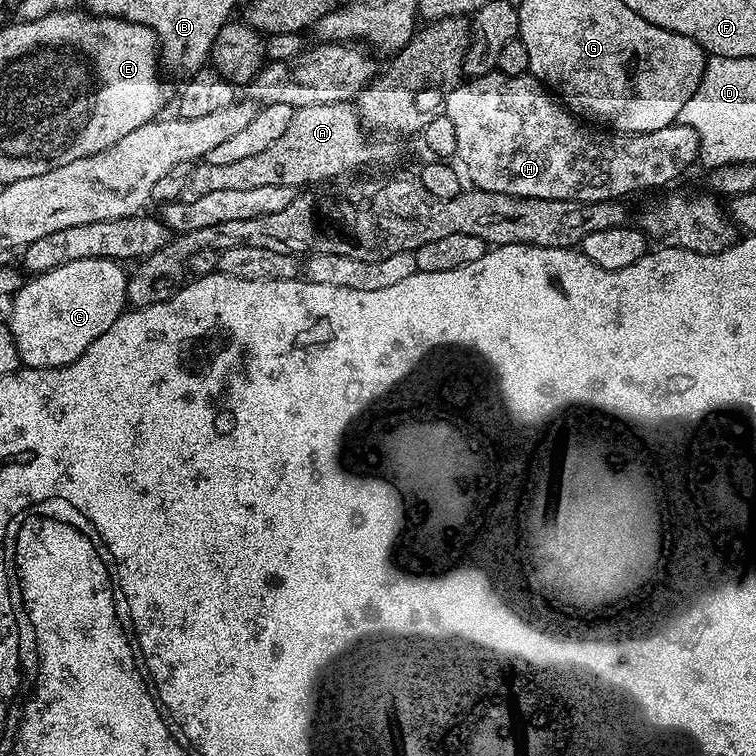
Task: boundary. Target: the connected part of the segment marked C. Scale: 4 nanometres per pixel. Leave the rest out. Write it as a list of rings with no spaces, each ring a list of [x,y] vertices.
[[[83,260],[82,262],[66,262],[66,266],[58,266],[49,272],[33,275],[16,295],[11,297],[12,320],[10,327],[14,334],[14,342],[18,346],[21,365],[25,368],[65,368],[74,362],[94,342],[94,338],[102,338],[110,326],[126,310],[128,304],[128,277],[121,265],[114,260]]]

